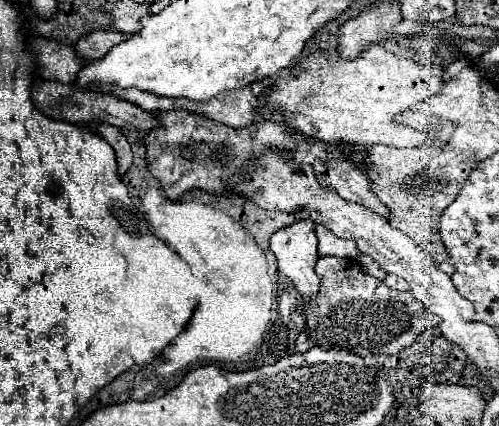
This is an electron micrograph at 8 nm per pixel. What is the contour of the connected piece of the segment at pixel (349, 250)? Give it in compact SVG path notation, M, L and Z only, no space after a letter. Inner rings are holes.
M321 224L315 228L315 232L319 238L319 256L327 256L327 254L339 256L339 258L357 258L359 256L359 250L353 240L339 238Z

